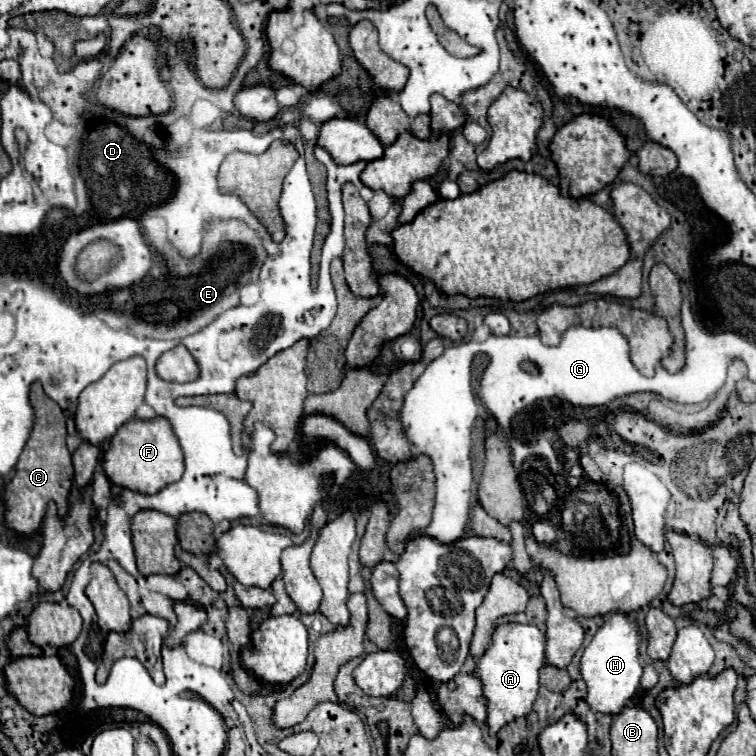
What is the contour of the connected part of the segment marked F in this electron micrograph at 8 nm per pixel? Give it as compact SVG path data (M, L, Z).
M156 417L154 421L132 419L118 427L116 435L108 441L102 453L102 467L106 477L120 487L154 495L166 485L178 481L184 473L184 455L178 445L178 439L172 431L172 425L164 417Z

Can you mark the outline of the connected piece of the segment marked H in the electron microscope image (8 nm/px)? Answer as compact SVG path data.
M614 613L604 617L604 625L596 631L580 659L580 675L586 683L586 703L594 713L616 715L622 711L624 703L636 693L642 677L638 645L638 625L630 615Z

